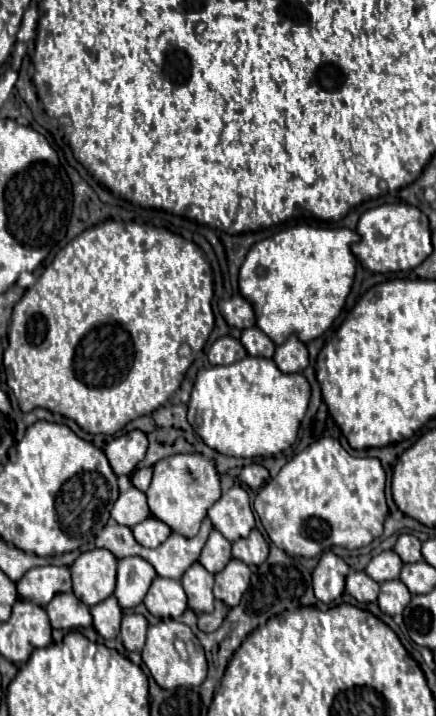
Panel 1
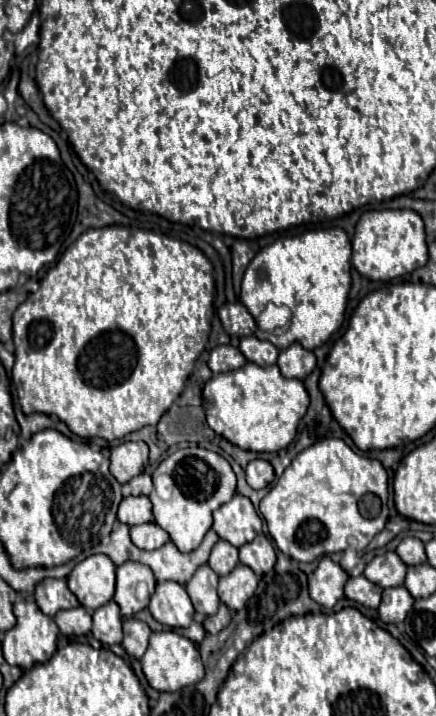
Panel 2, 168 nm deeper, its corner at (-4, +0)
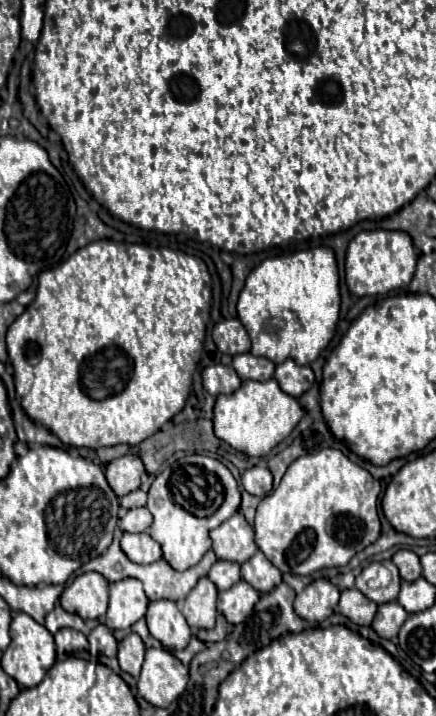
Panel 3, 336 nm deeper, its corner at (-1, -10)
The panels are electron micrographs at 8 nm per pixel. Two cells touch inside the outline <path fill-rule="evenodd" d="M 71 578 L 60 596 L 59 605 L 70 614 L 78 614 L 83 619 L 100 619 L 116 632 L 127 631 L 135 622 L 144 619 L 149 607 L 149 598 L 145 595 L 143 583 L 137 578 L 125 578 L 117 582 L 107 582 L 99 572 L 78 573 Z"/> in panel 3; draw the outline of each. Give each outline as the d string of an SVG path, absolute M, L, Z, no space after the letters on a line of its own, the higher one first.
M99 572L78 573L60 596L59 605L83 619L103 621L108 610L109 583Z
M125 578L111 582L108 590L108 610L102 622L109 629L127 631L135 622L144 619L150 601L140 580Z

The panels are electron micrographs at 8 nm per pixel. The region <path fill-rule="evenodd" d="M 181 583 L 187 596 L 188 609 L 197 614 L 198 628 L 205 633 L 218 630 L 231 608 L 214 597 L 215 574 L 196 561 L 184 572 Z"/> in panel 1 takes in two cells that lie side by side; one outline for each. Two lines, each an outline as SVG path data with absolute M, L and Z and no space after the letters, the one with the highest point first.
M198 561L184 572L181 583L187 596L188 609L195 614L210 613L215 610L215 574L208 572Z
M215 599L215 610L210 613L197 614L197 625L205 633L213 633L218 630L228 614L229 606L226 606L222 600Z

